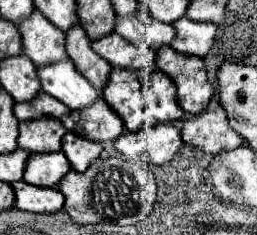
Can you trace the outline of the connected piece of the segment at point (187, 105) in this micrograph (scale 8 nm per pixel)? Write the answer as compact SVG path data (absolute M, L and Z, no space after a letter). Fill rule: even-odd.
M163 45L163 49L157 51L157 67L175 81L183 111L199 113L207 107L213 87L207 81L207 73L199 57L183 57L183 53L175 53L169 45Z

